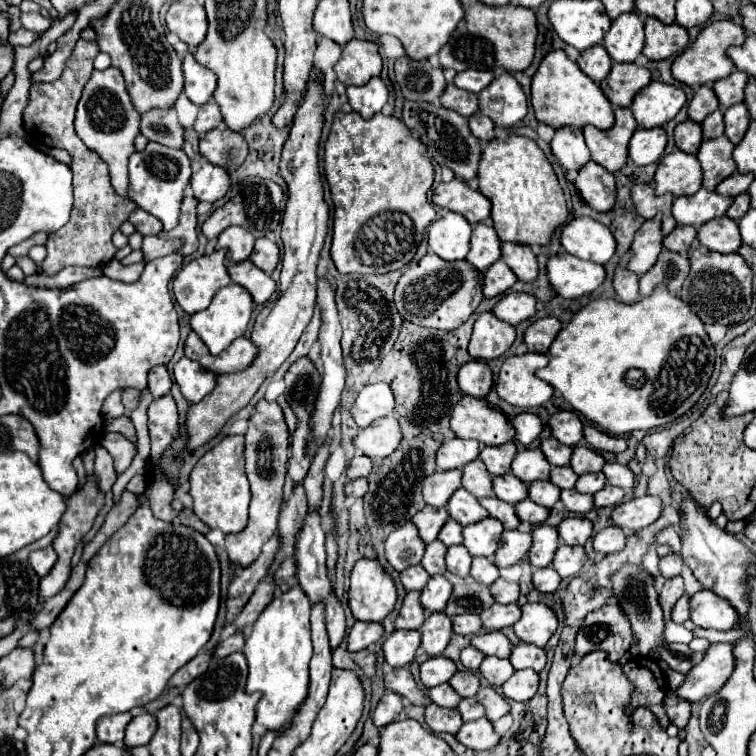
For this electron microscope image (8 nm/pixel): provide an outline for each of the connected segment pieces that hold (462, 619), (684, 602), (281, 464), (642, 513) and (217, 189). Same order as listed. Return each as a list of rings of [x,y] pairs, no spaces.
[[[476,613],[456,615],[452,617],[452,629],[454,633],[460,633],[460,635],[476,635],[482,629],[482,621]]]
[[[684,593],[684,595],[676,601],[676,605],[674,605],[672,611],[670,611],[670,621],[682,625],[682,623],[688,619],[688,615],[690,615],[690,611],[688,611],[688,597],[690,597],[690,595]]]
[[[258,401],[254,415],[250,417],[250,427],[246,431],[246,475],[250,481],[250,519],[240,533],[226,535],[226,549],[232,563],[248,567],[262,551],[262,545],[274,535],[278,527],[278,513],[284,501],[284,477],[288,463],[288,427],[284,423],[282,409],[276,401]]]
[[[646,495],[640,499],[626,501],[612,509],[612,521],[616,527],[624,531],[638,531],[650,523],[654,523],[662,513],[662,501],[658,497]]]
[[[204,163],[190,179],[190,187],[198,201],[218,201],[230,189],[230,175],[226,169],[220,169],[212,163]]]

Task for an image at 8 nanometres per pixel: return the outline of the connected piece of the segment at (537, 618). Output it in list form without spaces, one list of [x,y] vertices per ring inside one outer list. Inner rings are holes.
[[[526,603],[522,605],[522,617],[512,625],[516,637],[524,643],[532,643],[536,647],[544,647],[548,639],[554,635],[558,627],[558,619],[550,607],[544,603]]]

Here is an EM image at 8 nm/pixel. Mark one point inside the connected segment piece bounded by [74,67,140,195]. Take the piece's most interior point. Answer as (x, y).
(106, 121)

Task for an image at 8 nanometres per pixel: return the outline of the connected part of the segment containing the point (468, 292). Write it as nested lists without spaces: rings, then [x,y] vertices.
[[[428,253],[420,261],[410,263],[402,273],[396,285],[394,303],[406,321],[450,331],[460,327],[472,315],[472,293],[476,285],[476,269],[468,261],[444,261],[438,255]]]

